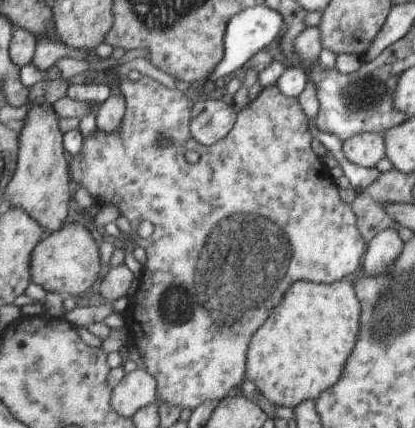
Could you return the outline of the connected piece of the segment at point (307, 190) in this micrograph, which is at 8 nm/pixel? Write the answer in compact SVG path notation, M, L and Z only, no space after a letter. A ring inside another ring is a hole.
M116 66L106 69L105 72L113 74L115 79L113 88L125 98L125 113L122 117L122 123L120 123L120 129L116 133L105 133L98 130L90 137L82 137L81 148L78 149L78 153L75 153L74 150L71 155L72 161L68 161L68 165L71 165L73 183L79 184L79 189L86 189L94 202L117 207L120 215L124 215L134 228L134 245L139 245L146 251L146 263L141 266L139 289L134 296L133 304L126 309L128 317L126 325L130 326L130 333L132 333L132 346L140 351L140 365L150 371L158 380L157 400L174 405L174 407L182 407L182 410L194 410L204 401L223 400L234 387L239 387L238 384L247 375L247 355L250 351L251 341L254 339L255 333L266 323L271 312L275 311L276 305L290 285L300 280L330 284L334 281L348 279L348 275L354 275L354 271L360 267L360 259L364 255L366 245L362 239L363 234L358 228L358 215L354 215L348 205L344 207L344 203L338 195L338 187L334 185L334 181L328 173L329 167L326 167L322 163L322 159L312 151L310 141L312 141L314 133L310 133L310 129L308 129L308 117L300 109L298 101L280 93L276 84L262 88L256 99L235 114L232 129L218 143L204 146L196 141L191 133L192 101L182 91L168 88L147 75L142 75L138 81L131 81L128 79L128 75L113 72L114 68ZM160 137L166 137L168 141L172 141L172 145L168 145L168 147L158 145ZM188 149L197 151L200 154L200 159L196 165L192 165L194 169L184 171L186 173L184 177L188 181L178 181L176 171L174 171L176 161L178 161L178 153L188 151ZM144 221L150 221L154 225L154 231L148 239L142 239L135 231L135 228Z

